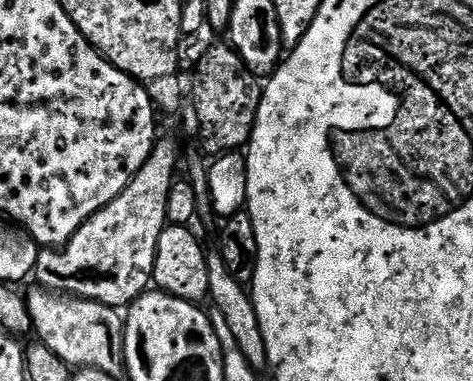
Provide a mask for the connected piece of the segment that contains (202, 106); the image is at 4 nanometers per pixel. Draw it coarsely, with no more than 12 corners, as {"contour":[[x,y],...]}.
{"contour":[[229,43],[207,50],[194,112],[211,157],[249,145],[263,81]]}

